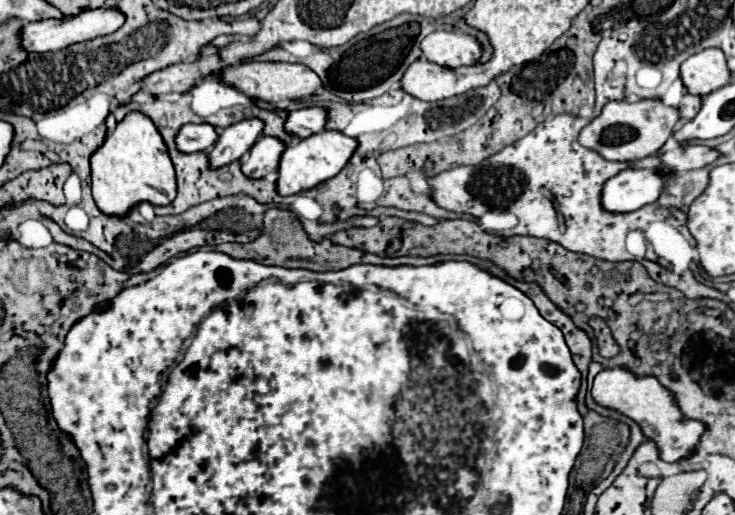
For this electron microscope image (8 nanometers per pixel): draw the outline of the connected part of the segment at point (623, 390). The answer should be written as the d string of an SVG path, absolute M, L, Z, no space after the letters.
M606 368L596 374L590 394L596 404L632 418L642 428L642 434L658 446L658 454L664 462L676 462L680 458L690 456L696 444L700 442L702 432L706 430L702 422L688 420L682 416L670 390L666 390L654 376L638 380L624 368Z

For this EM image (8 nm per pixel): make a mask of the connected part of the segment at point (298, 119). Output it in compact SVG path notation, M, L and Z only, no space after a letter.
M312 106L312 108L288 112L286 122L284 122L284 130L292 136L308 138L316 132L322 132L324 124L326 124L326 110L318 108L318 106Z

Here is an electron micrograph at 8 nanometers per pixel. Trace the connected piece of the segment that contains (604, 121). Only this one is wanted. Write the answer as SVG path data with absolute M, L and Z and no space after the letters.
M624 100L608 102L602 108L600 116L596 116L586 128L582 128L578 142L606 160L630 162L656 154L672 136L678 118L678 110L664 106L660 100L640 100L634 104L628 104Z

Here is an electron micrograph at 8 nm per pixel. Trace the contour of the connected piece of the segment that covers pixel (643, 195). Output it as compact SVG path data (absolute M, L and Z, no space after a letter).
M626 168L606 180L600 194L602 210L612 214L628 214L646 204L654 204L662 194L668 178L656 170Z

